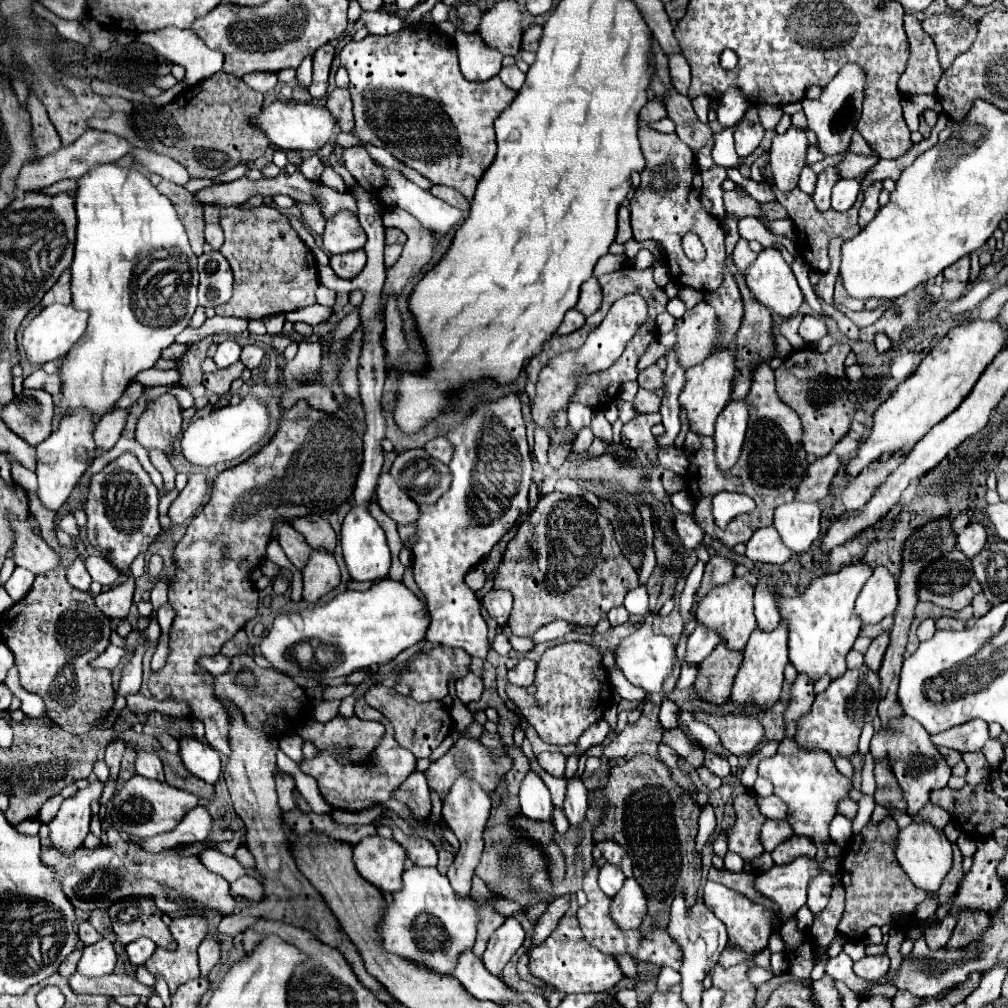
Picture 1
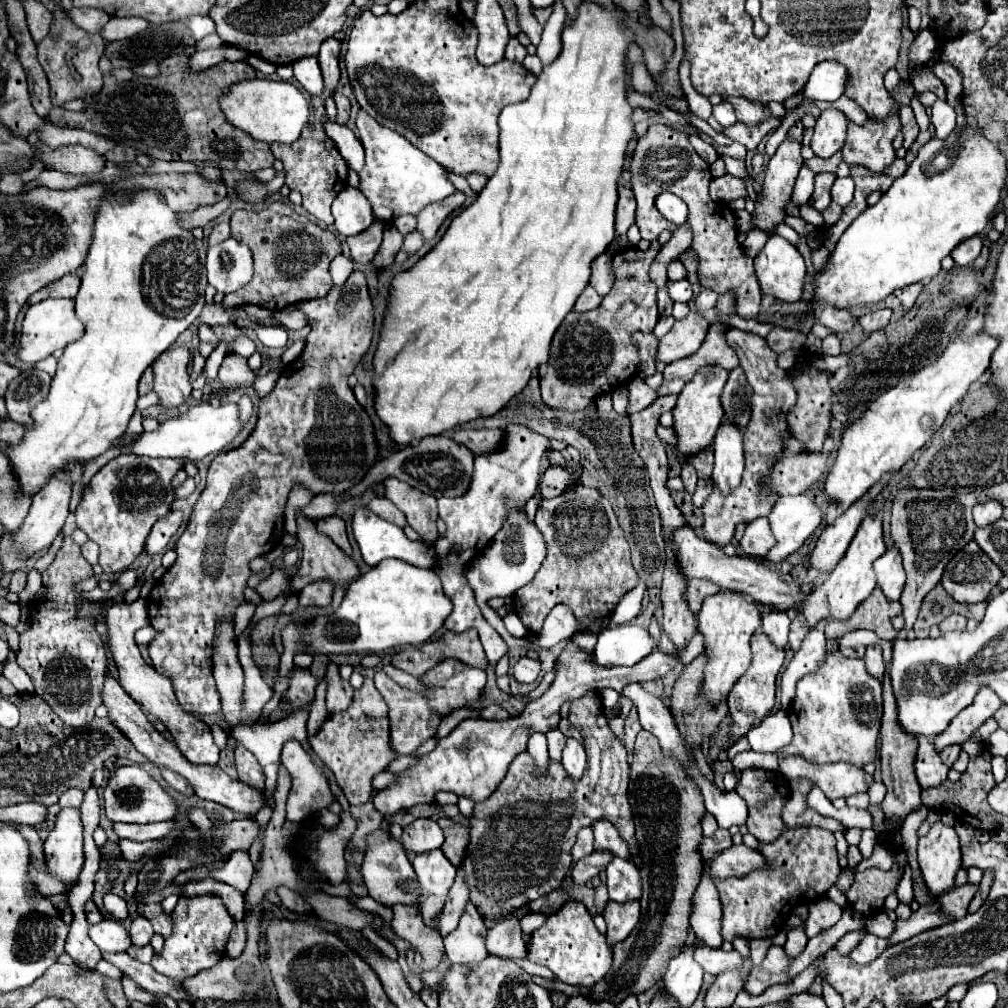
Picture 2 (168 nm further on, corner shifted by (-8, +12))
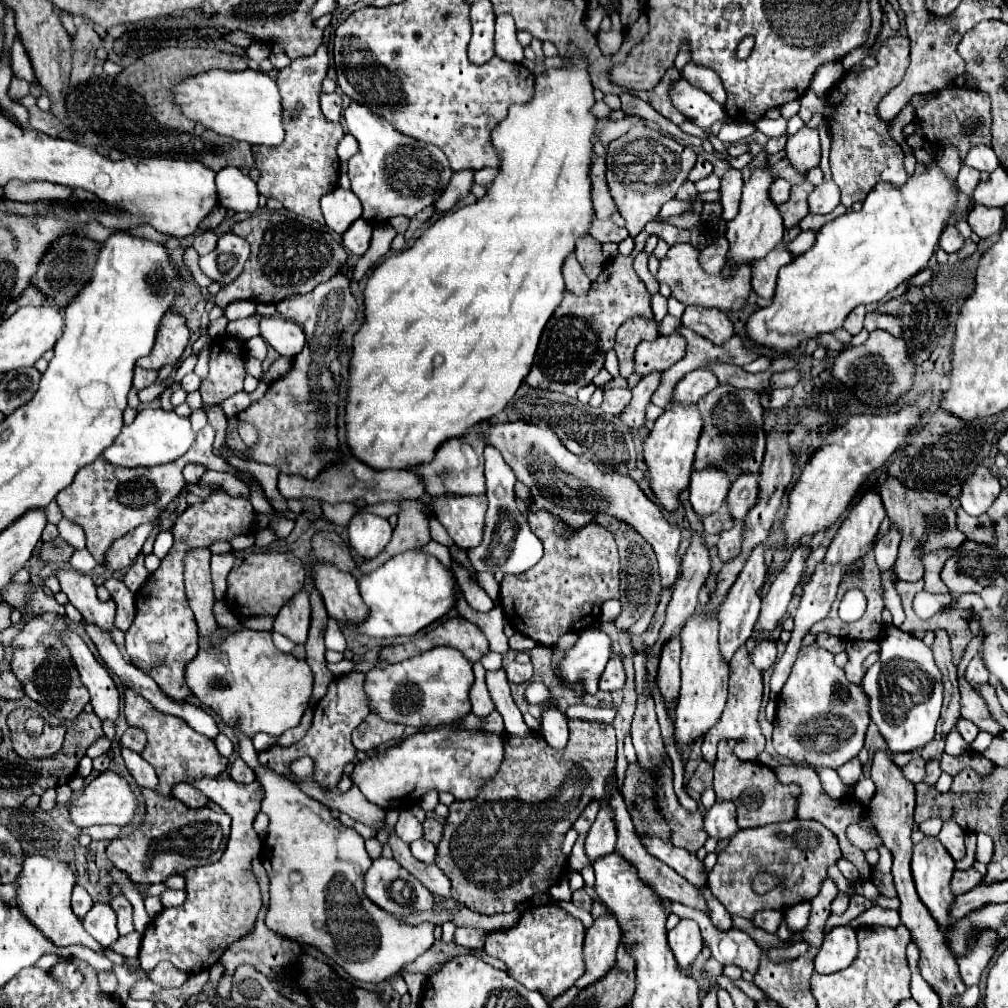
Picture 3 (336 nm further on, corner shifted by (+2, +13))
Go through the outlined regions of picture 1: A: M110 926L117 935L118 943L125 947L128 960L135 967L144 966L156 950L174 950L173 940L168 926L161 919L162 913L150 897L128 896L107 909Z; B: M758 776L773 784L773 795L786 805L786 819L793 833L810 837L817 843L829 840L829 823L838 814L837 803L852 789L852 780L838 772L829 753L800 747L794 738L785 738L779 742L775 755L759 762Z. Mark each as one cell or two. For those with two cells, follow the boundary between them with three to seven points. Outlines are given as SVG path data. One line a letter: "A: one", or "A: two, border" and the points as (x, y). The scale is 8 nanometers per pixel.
A: two, border (125, 947), (130, 941), (144, 936), (149, 938), (159, 949)
B: one

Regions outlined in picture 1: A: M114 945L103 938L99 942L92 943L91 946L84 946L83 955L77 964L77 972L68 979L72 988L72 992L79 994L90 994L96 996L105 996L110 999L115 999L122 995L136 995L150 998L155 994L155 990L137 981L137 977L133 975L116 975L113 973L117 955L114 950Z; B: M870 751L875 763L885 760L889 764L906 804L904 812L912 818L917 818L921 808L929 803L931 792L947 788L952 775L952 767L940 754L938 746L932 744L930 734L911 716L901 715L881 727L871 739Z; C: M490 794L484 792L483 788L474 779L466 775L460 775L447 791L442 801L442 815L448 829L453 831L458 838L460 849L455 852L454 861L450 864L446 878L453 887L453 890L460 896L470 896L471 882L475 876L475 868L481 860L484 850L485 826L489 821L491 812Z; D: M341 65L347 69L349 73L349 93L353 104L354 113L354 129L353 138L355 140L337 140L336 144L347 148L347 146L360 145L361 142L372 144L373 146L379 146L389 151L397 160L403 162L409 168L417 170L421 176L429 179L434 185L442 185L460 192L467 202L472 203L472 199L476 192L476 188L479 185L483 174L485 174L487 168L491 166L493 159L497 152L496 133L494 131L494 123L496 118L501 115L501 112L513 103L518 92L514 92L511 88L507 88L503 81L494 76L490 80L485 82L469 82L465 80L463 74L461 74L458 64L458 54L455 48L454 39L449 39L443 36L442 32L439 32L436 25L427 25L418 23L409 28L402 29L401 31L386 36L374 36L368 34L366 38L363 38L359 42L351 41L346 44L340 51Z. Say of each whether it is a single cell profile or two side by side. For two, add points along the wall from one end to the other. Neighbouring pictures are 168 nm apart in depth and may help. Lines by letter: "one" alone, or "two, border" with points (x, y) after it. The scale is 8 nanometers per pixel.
A: two, border (76, 973), (87, 977), (99, 977), (112, 973)
B: one
C: one
D: one

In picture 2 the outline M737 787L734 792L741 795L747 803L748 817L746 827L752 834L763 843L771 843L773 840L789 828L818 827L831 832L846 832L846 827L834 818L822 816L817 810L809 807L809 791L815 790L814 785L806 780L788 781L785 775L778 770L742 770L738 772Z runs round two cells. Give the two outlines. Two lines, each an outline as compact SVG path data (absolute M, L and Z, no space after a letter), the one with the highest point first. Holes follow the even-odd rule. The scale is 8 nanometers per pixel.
M750 769L742 770L737 775L739 780L737 780L734 792L741 795L747 803L746 827L749 834L755 836L759 842L773 842L783 831L786 831L785 823L782 820L782 810L791 795L789 781L778 770Z
M806 780L789 781L791 795L782 810L782 820L786 829L797 827L825 828L831 832L846 832L846 827L834 818L822 816L817 810L809 807L809 791L815 790L814 785Z

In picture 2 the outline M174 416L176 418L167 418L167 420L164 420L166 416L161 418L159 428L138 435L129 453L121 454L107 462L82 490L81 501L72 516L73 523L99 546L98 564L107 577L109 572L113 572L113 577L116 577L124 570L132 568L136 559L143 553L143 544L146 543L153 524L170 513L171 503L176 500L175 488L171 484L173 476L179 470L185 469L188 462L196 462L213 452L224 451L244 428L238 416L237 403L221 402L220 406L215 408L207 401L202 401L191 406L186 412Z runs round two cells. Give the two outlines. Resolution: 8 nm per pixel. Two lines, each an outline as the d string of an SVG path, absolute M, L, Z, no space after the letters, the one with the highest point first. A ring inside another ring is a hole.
M202 401L191 406L186 412L174 416L176 418L167 420L164 420L166 416L161 418L159 428L138 435L129 453L141 457L188 459L189 462L196 462L213 452L224 451L244 428L238 416L237 403L221 402L220 406L215 408L207 401Z
M125 453L107 462L84 487L79 506L72 516L73 523L99 546L98 564L105 576L109 577L109 572L113 572L113 577L116 577L135 564L136 559L143 553L143 544L146 543L153 524L170 513L171 503L176 500L171 480L179 470L185 469L188 462L188 459L149 458Z

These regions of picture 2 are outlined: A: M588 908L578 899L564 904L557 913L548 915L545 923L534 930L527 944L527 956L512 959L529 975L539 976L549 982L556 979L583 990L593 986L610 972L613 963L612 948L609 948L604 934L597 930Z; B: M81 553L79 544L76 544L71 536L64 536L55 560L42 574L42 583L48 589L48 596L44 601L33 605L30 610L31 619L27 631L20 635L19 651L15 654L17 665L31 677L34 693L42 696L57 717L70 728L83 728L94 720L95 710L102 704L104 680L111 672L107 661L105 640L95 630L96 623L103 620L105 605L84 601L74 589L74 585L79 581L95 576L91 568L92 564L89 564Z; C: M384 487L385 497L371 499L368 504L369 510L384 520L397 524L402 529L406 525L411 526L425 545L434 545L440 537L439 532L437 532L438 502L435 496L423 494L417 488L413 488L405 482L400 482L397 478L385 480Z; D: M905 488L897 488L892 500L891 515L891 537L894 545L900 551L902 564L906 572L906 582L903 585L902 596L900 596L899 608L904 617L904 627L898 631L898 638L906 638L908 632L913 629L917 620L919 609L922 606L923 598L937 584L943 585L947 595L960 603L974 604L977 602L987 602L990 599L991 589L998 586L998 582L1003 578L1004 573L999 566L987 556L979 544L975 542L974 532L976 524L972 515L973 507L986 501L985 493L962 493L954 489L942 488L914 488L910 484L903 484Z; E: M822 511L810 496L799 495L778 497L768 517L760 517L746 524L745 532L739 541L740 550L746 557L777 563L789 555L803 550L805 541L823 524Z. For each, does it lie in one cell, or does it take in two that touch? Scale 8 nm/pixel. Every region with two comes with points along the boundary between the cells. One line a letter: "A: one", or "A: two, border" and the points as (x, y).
A: two, border (526, 958), (534, 963), (544, 965), (556, 978)
B: one
C: two, border (384, 497), (404, 515), (407, 524)
D: two, border (973, 539), (966, 543), (949, 560), (940, 577), (940, 583)
E: two, border (768, 517), (774, 543), (763, 558)

